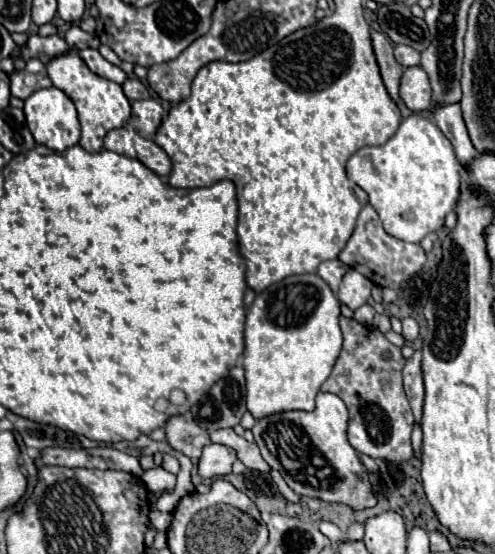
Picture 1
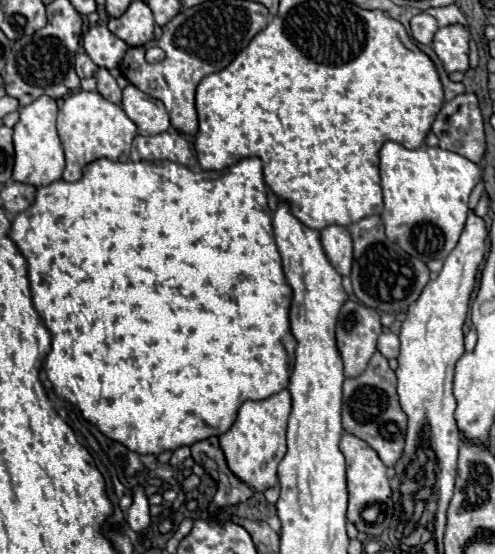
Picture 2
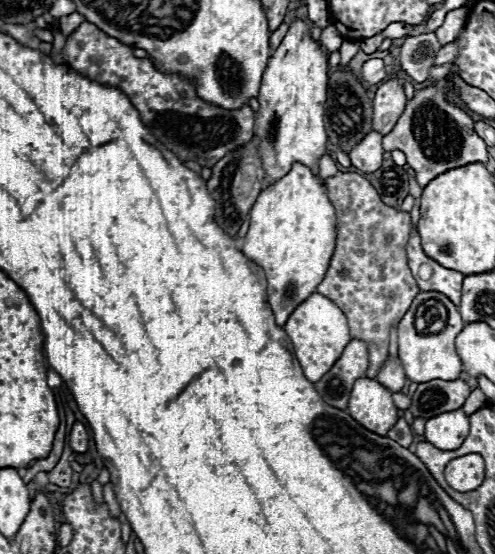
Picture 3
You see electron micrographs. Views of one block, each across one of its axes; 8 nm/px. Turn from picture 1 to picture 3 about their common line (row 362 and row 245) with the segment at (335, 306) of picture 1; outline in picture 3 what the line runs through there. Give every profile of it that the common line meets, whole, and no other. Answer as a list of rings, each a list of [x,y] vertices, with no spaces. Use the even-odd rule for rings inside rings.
[[[294,164],[292,170],[282,180],[278,180],[276,184],[260,192],[250,212],[250,228],[248,234],[244,236],[242,252],[248,260],[256,262],[266,272],[268,302],[274,310],[278,326],[284,326],[288,316],[294,312],[294,308],[302,304],[310,294],[316,292],[316,286],[320,284],[320,280],[324,280],[324,274],[328,270],[334,252],[334,242],[336,242],[336,214],[326,196],[324,182],[320,182],[310,172],[310,168],[302,164]]]

